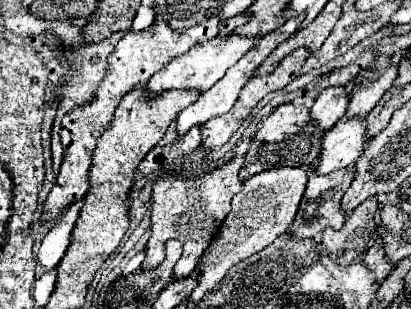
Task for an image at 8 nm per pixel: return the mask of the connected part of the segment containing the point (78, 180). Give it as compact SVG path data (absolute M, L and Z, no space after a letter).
M157 16L155 22L143 30L143 32L127 32L115 52L109 56L109 74L105 76L105 80L99 86L99 92L95 96L95 100L91 104L85 104L73 112L69 112L63 122L61 122L61 144L63 144L63 164L61 164L61 172L57 176L57 182L53 186L53 190L49 192L49 198L43 206L43 220L51 220L55 218L65 206L67 202L75 202L77 198L83 198L89 190L89 170L91 170L91 156L95 150L95 142L97 138L103 134L103 130L111 124L115 108L119 106L121 98L127 94L127 90L131 90L135 84L139 82L147 82L155 72L159 72L171 58L185 54L191 46L211 38L217 34L221 26L221 18L213 16L207 18L205 22L191 26L187 30L173 30L169 26L169 22L163 16Z

